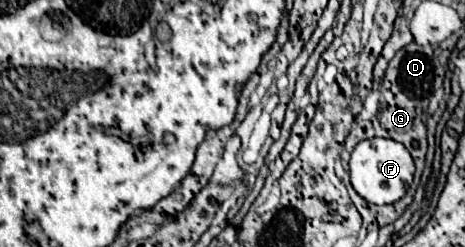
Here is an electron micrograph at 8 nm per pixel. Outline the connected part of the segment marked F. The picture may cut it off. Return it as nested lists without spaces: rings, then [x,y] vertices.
[[[373,137],[367,141],[361,141],[349,159],[349,177],[353,189],[369,203],[375,205],[387,205],[399,201],[409,185],[413,183],[413,173],[415,173],[415,163],[411,153],[405,149],[405,145],[393,141],[393,139],[381,139]]]

